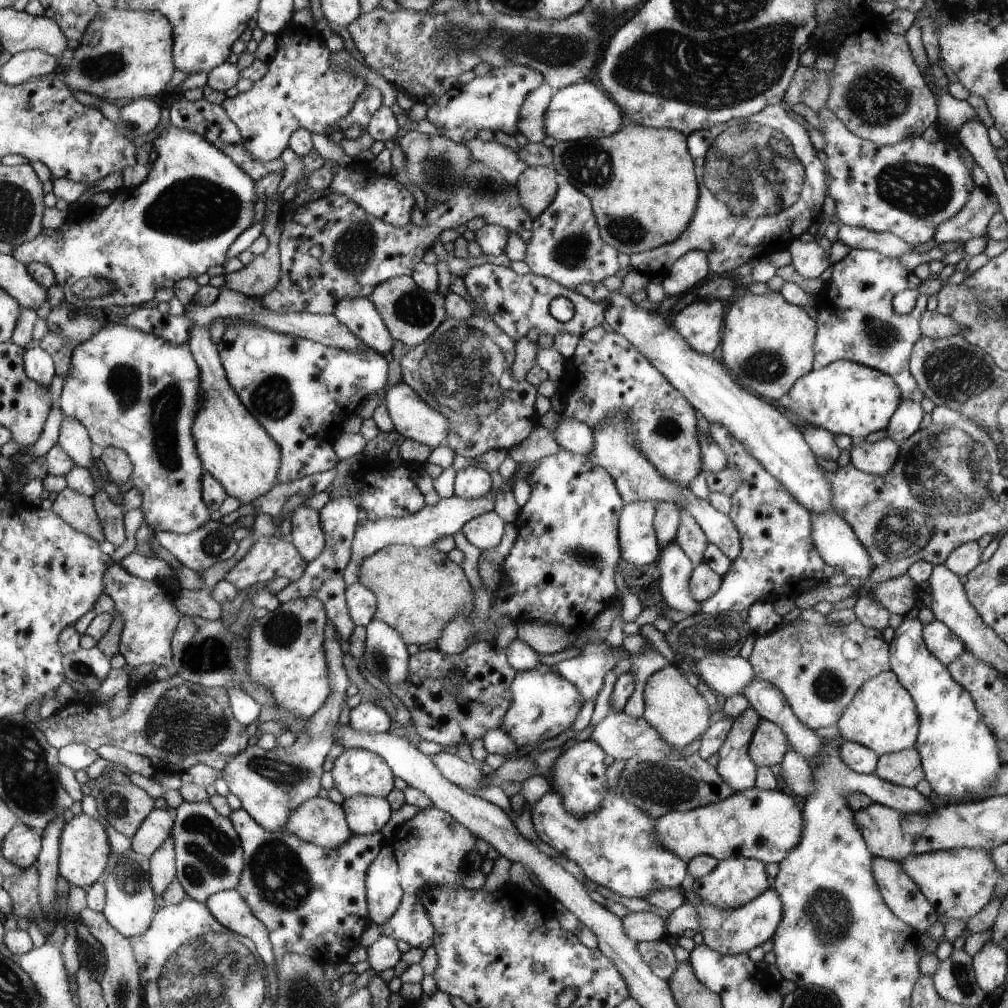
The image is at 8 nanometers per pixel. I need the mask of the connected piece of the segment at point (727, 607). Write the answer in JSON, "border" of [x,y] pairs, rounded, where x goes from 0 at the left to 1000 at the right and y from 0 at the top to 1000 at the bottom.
{"border":[[[704,420],[705,437],[714,442],[714,445],[722,452],[721,463],[732,466],[735,473],[734,483],[725,491],[725,506],[721,512],[728,518],[735,533],[734,551],[725,558],[726,567],[717,571],[717,580],[709,591],[695,599],[695,608],[728,607],[735,608],[744,605],[750,598],[755,596],[767,596],[774,592],[780,581],[784,585],[796,585],[800,581],[806,581],[802,577],[813,577],[817,575],[815,569],[816,554],[813,552],[808,538],[808,521],[806,521],[805,509],[798,504],[788,492],[781,488],[773,477],[770,477],[762,468],[758,467],[756,461],[729,437],[717,422]]]}

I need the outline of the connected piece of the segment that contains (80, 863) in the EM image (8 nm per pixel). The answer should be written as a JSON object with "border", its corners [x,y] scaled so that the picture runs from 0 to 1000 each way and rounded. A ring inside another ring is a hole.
{"border":[[[85,808],[75,809],[64,815],[59,830],[59,869],[67,874],[71,881],[85,883],[103,869],[110,847],[105,819]]]}

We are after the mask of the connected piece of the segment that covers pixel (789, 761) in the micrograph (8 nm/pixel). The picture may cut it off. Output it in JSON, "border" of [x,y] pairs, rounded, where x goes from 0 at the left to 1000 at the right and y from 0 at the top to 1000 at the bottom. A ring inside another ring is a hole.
{"border":[[[783,742],[777,757],[774,758],[774,775],[776,784],[784,784],[794,792],[802,792],[809,784],[809,773],[805,759],[790,744]]]}

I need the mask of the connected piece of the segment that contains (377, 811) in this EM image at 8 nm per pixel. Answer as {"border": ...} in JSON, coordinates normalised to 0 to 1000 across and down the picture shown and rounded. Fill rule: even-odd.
{"border":[[[354,789],[342,793],[340,802],[343,804],[344,817],[352,828],[369,828],[378,825],[389,810],[388,798],[381,791]]]}

